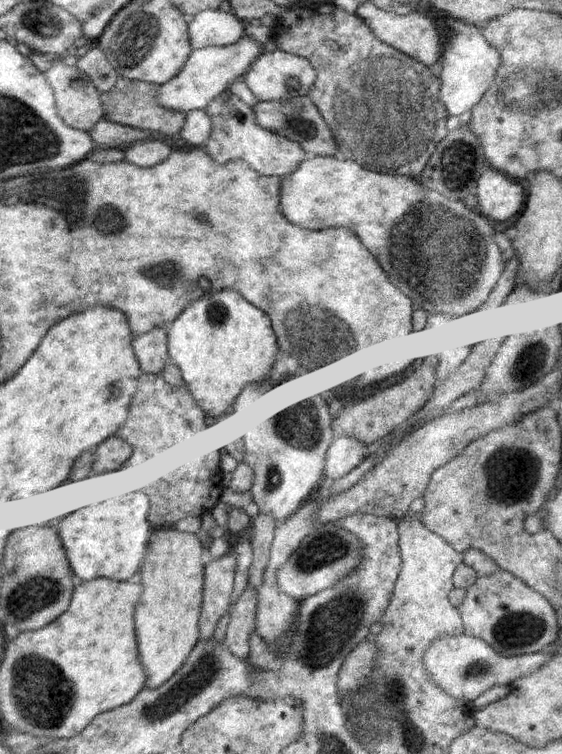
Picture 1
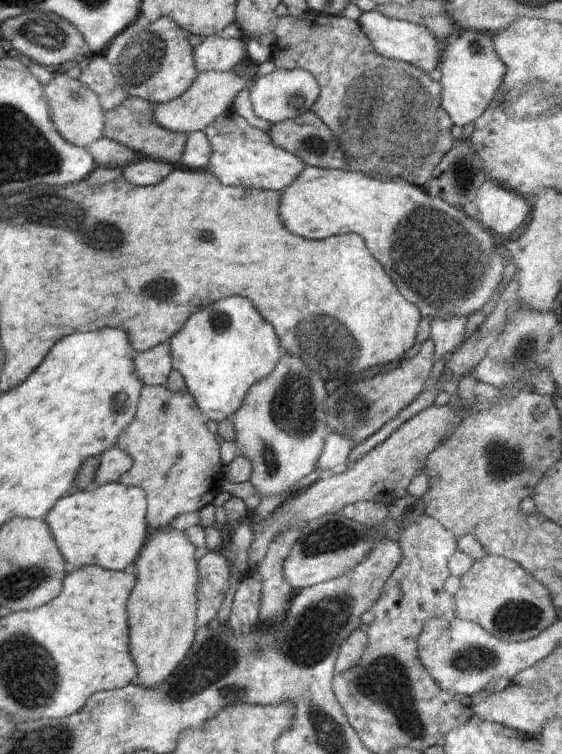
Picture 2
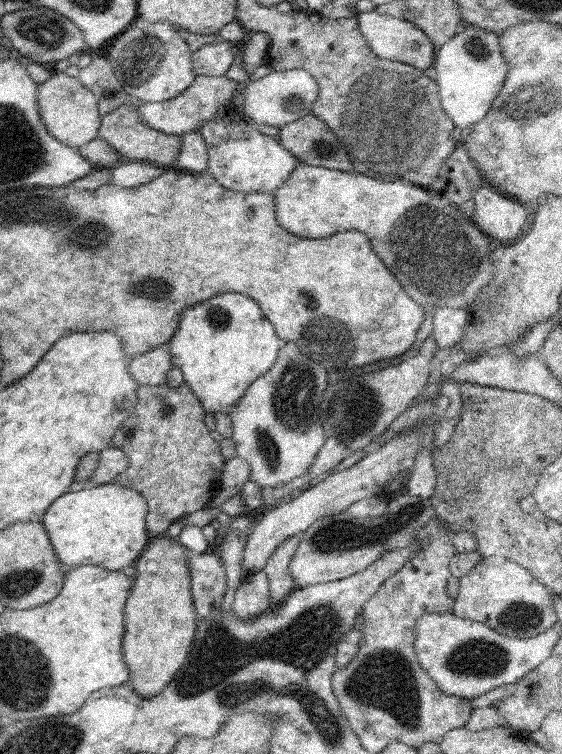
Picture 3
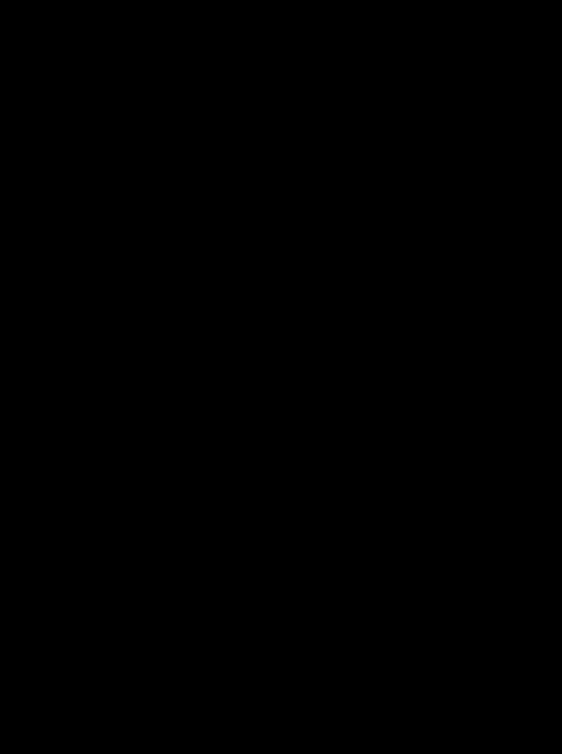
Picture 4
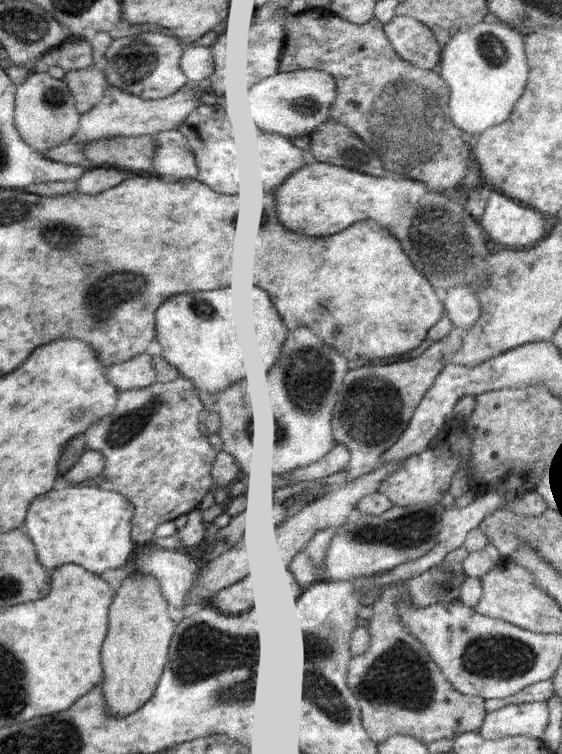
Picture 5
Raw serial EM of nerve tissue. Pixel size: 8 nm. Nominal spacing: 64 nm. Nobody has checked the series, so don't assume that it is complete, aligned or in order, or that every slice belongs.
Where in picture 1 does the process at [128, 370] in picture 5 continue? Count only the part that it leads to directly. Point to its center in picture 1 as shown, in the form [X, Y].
[152, 350]

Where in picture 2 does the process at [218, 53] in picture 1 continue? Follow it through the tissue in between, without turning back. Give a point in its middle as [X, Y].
[213, 93]

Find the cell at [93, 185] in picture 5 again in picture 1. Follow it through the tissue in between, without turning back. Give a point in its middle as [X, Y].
[146, 153]

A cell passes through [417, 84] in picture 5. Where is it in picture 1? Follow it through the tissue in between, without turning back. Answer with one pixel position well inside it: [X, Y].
[384, 108]

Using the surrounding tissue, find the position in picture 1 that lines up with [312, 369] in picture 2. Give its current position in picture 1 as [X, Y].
[309, 360]

